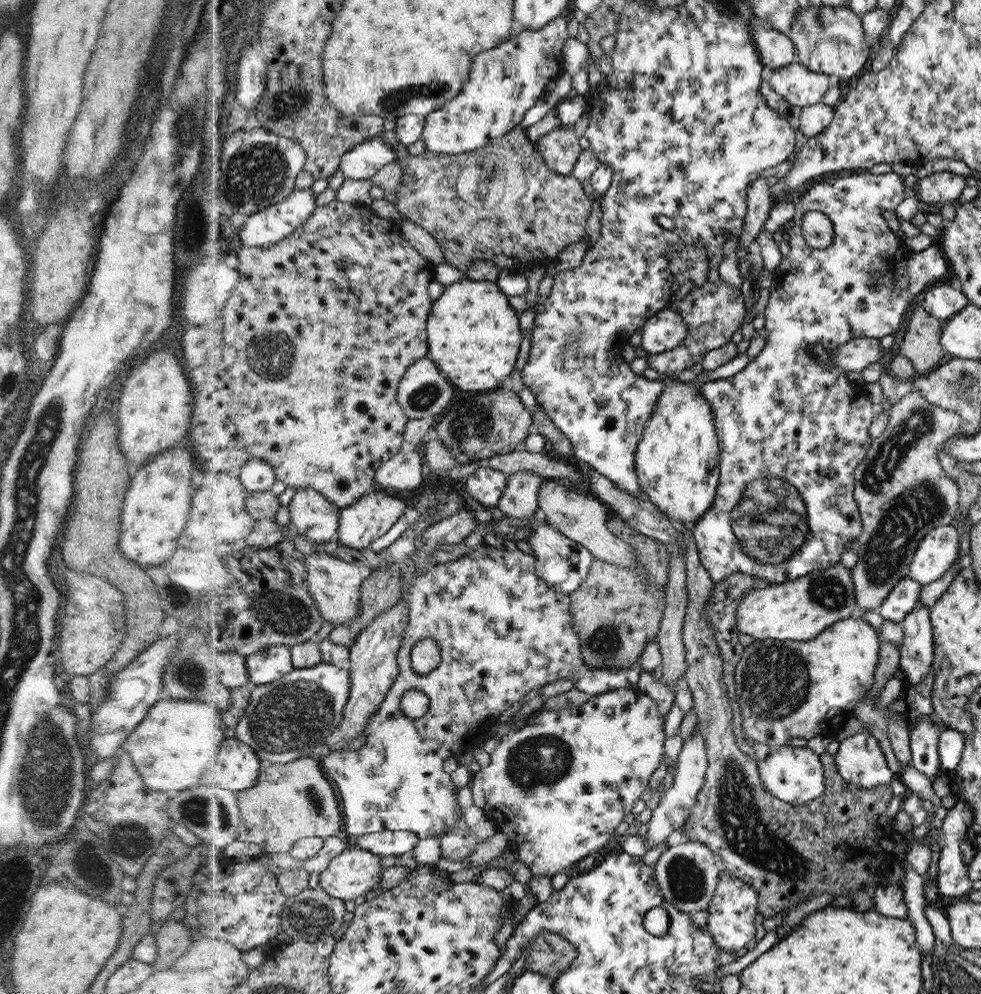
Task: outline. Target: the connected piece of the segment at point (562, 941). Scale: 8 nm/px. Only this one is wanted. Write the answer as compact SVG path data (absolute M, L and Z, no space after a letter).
M541 930L540 934L534 936L521 952L521 957L526 958L524 972L540 973L552 978L556 978L566 970L578 956L571 942L550 930Z

